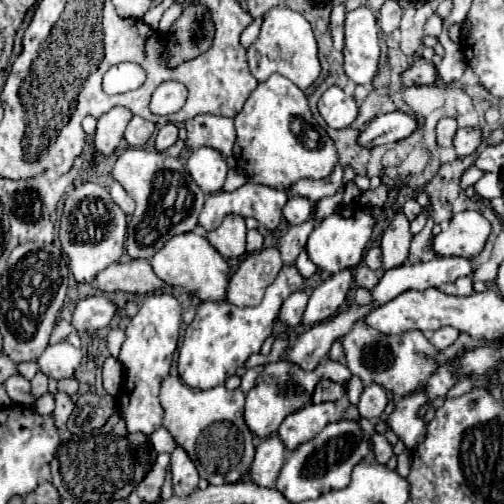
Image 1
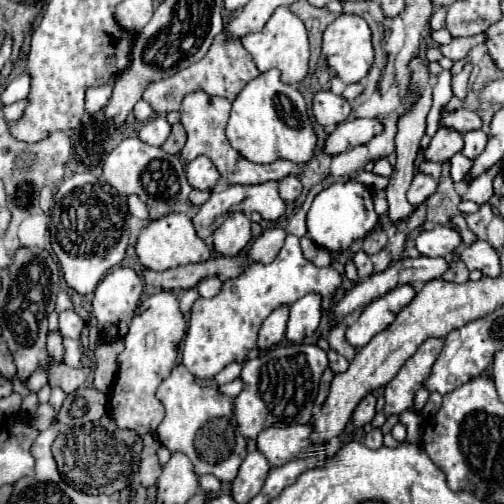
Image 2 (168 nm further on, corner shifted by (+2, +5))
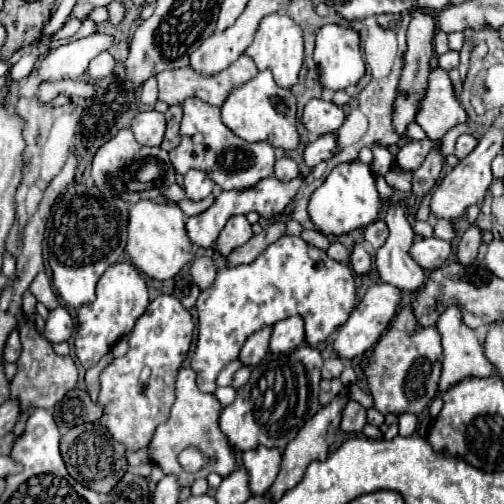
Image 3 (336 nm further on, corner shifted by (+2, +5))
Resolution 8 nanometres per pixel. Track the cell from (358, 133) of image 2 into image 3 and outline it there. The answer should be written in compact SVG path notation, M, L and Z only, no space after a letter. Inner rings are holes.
M322 135L318 139L314 139L312 143L306 145L304 149L304 165L308 169L316 167L320 161L330 159L336 153L336 135Z

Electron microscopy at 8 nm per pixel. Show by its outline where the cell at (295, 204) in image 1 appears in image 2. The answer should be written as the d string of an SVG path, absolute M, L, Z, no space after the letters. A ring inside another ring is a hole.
M290 175L288 179L280 181L280 197L284 201L296 201L300 197L300 193L302 193L302 183L298 177Z

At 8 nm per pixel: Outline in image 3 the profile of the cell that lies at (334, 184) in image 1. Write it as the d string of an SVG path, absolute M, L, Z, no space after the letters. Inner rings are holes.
M200 99L184 101L184 117L180 123L180 143L170 151L170 161L176 173L186 175L190 169L200 169L220 185L220 189L246 189L254 187L260 179L272 177L274 171L274 147L268 143L248 143L236 137L220 119L220 109Z

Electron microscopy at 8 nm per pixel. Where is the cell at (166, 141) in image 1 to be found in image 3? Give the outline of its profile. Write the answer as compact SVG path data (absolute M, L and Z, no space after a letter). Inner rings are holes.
M142 111L132 119L132 133L140 145L160 145L164 137L166 121L158 111Z

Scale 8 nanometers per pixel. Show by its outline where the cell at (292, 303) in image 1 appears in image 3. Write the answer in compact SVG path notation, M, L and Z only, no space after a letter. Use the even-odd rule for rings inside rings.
M264 327L260 331L256 331L254 335L248 337L248 341L244 343L238 359L246 365L246 367L254 367L256 363L262 361L262 357L268 353L268 339L270 339L272 327Z

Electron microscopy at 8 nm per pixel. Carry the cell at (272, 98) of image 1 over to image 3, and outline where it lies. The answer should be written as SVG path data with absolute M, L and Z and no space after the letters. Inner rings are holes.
M262 71L252 77L248 83L234 87L220 107L222 123L232 129L238 137L254 143L268 141L272 147L280 149L296 149L298 147L298 131L296 131L296 97L290 89L282 89L274 83L272 71Z

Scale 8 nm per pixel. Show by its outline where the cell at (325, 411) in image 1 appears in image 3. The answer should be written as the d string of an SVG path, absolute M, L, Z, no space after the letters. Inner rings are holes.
M256 447L242 455L242 465L248 471L248 489L252 495L262 495L274 483L280 469L280 449Z

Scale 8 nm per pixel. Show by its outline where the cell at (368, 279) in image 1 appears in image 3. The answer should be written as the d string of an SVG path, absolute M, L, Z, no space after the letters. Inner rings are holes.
M360 243L354 245L354 249L350 253L350 265L358 275L364 275L370 269L372 257L370 257L370 253L368 253L368 249L364 245L360 245Z

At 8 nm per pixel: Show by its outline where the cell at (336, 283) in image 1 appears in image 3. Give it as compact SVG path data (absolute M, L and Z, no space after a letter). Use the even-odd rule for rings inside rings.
M288 317L272 327L270 345L272 353L288 353L304 343L304 321L302 317Z

